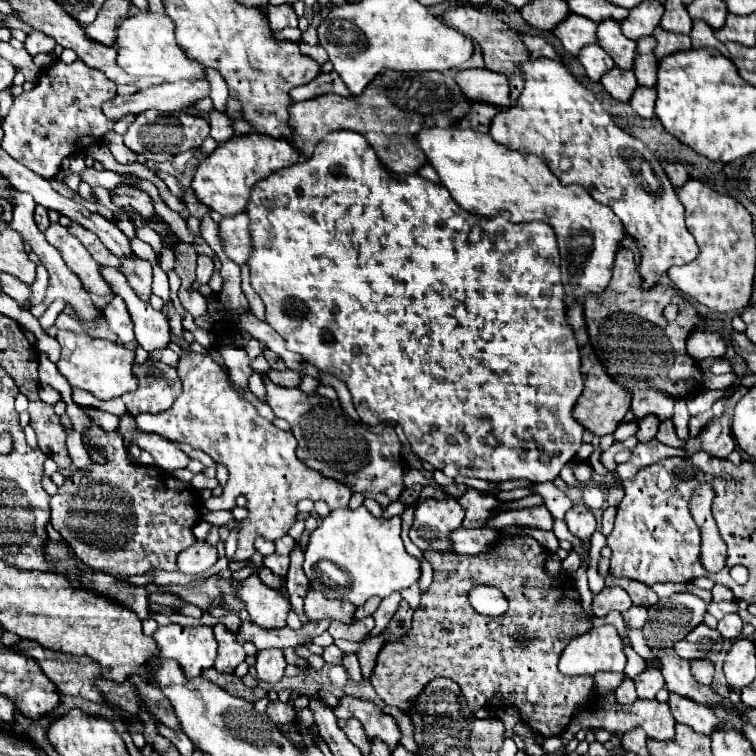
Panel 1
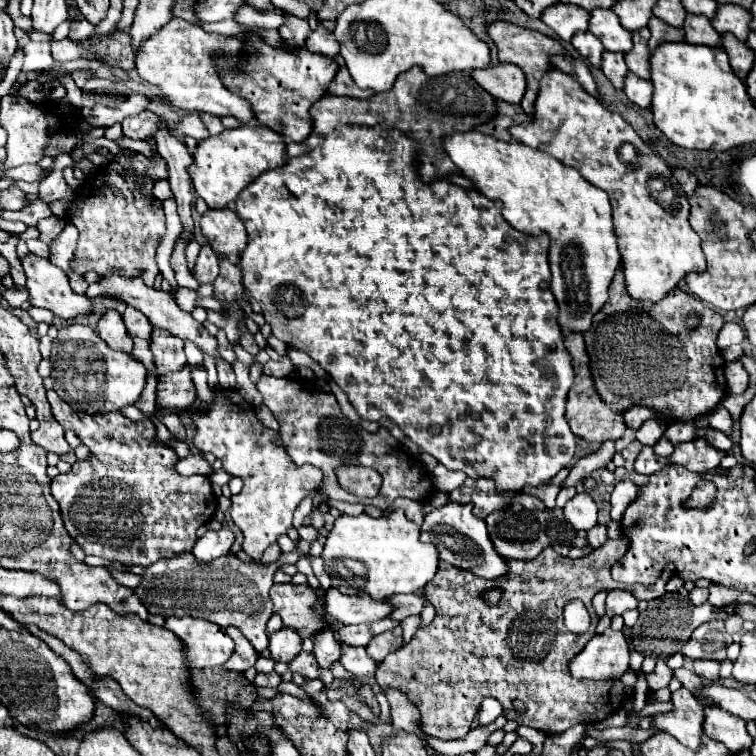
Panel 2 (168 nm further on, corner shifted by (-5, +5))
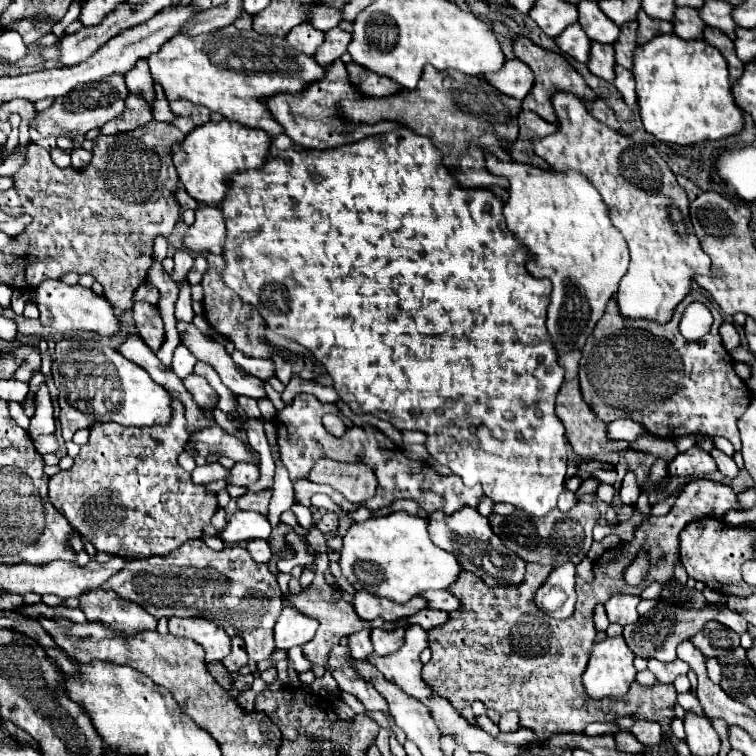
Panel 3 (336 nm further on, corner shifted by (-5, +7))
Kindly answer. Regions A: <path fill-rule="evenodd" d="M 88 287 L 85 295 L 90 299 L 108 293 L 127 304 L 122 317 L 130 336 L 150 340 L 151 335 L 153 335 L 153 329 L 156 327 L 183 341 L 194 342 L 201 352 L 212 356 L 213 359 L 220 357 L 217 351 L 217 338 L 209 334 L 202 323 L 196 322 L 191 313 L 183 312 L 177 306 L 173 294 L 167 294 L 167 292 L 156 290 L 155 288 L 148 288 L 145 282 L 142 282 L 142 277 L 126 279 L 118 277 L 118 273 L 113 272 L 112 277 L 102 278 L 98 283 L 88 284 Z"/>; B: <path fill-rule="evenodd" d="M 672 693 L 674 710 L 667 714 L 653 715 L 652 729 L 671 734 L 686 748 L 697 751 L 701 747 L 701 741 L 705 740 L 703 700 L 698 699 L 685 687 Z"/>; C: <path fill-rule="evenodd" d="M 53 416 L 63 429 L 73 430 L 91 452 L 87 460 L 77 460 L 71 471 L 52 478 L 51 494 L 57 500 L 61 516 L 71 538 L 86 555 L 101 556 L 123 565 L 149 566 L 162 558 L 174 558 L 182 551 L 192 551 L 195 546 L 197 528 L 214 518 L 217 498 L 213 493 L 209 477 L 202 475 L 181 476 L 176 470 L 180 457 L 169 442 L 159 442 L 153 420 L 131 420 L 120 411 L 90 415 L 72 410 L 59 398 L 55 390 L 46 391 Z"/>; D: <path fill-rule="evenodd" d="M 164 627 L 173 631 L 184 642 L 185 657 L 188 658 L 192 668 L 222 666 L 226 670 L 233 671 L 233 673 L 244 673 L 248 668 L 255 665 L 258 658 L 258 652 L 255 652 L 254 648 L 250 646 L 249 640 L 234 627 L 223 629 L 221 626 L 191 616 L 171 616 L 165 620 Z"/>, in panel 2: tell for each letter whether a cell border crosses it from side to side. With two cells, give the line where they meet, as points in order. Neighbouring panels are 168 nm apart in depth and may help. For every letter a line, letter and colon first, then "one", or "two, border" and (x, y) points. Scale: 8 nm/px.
A: two, border (127, 305), (136, 307), (153, 327)
B: one
C: one
D: two, border (226, 629), (226, 633), (234, 645), (233, 651), (222, 665)

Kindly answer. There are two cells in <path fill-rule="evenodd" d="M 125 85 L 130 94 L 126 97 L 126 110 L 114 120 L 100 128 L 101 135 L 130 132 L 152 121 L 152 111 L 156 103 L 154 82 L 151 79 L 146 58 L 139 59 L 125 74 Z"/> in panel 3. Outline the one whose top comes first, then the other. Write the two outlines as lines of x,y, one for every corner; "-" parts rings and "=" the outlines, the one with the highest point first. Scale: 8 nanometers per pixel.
146,58
136,62
135,66
125,74
124,81
129,93
136,94
147,103
150,109
154,109
156,93
=
136,94
126,97
126,110
114,120
110,120
100,128
101,135
114,135
120,132
130,132
152,121
152,109

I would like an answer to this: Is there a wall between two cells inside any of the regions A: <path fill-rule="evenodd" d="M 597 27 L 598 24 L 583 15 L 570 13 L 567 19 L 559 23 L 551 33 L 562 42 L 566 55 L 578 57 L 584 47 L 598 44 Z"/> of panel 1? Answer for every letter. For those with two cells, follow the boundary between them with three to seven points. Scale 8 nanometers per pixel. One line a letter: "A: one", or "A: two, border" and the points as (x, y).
A: one

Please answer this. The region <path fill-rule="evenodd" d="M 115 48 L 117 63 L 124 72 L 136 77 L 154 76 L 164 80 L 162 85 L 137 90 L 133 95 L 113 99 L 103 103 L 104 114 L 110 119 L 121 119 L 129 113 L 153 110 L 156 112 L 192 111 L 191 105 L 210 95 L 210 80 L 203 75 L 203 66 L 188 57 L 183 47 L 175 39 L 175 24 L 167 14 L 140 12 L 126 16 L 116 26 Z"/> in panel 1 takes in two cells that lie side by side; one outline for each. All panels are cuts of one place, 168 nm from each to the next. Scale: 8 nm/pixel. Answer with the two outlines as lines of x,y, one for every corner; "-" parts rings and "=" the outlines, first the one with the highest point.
140,12
138,15
126,16
116,26
115,48
117,63
124,72
136,77
154,76
164,82
179,79
196,79
203,75
203,66
188,57
183,47
175,39
175,24
167,14
=
205,76
196,79
179,79
164,82
147,89
137,90
133,95
113,99
103,103
104,114
110,119
121,119
129,113
153,110
156,112
192,111
191,105
210,95
210,80

